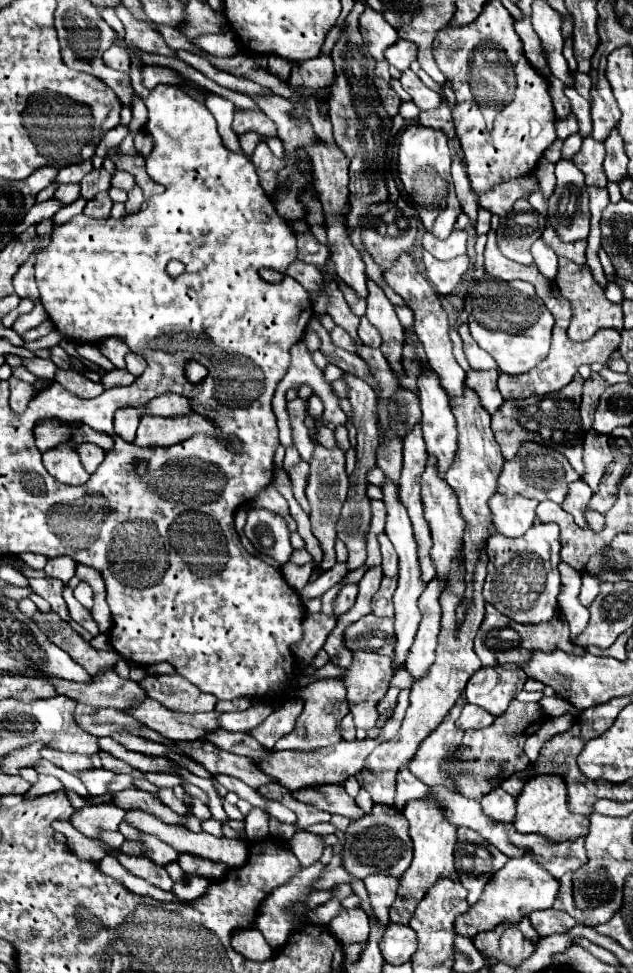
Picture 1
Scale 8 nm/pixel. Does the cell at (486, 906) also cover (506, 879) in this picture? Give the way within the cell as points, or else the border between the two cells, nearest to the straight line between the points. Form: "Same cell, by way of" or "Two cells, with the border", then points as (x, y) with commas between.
Same cell, by way of (496, 895)

